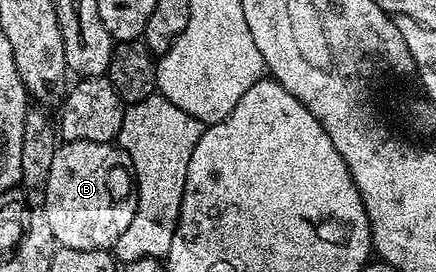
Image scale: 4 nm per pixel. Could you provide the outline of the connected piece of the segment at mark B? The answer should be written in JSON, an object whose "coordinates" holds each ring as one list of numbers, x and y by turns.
{"coordinates":[[59,143,44,189,44,215,56,242,72,250,110,250,136,214,138,186,132,158,117,143]]}

